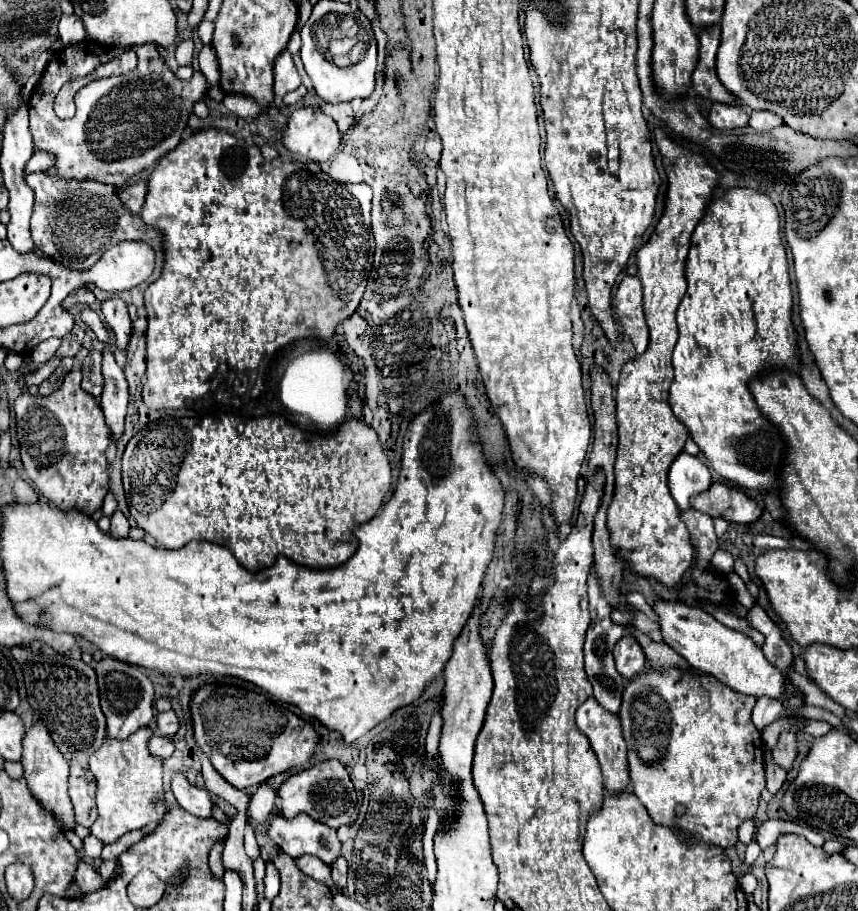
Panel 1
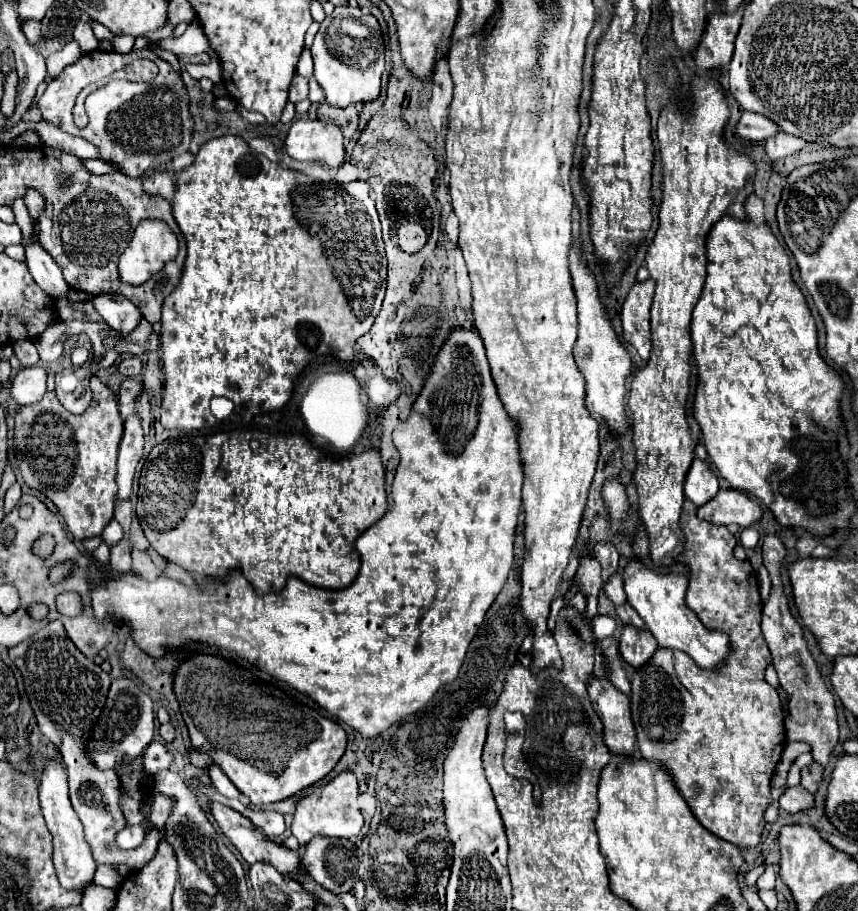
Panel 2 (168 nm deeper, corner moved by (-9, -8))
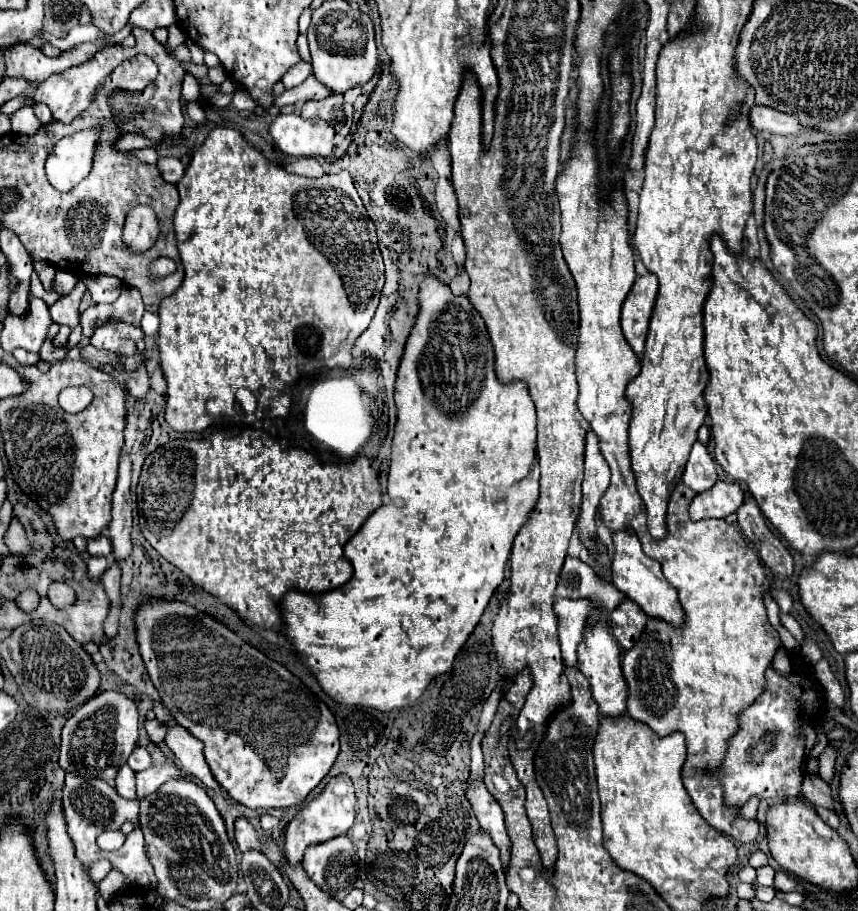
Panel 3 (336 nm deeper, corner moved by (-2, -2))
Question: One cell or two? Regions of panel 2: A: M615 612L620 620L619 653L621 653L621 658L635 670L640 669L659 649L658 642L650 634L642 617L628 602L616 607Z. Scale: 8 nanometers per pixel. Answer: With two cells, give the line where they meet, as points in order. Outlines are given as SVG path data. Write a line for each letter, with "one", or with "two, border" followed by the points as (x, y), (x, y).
A: two, border (620, 625), (628, 624), (648, 631)

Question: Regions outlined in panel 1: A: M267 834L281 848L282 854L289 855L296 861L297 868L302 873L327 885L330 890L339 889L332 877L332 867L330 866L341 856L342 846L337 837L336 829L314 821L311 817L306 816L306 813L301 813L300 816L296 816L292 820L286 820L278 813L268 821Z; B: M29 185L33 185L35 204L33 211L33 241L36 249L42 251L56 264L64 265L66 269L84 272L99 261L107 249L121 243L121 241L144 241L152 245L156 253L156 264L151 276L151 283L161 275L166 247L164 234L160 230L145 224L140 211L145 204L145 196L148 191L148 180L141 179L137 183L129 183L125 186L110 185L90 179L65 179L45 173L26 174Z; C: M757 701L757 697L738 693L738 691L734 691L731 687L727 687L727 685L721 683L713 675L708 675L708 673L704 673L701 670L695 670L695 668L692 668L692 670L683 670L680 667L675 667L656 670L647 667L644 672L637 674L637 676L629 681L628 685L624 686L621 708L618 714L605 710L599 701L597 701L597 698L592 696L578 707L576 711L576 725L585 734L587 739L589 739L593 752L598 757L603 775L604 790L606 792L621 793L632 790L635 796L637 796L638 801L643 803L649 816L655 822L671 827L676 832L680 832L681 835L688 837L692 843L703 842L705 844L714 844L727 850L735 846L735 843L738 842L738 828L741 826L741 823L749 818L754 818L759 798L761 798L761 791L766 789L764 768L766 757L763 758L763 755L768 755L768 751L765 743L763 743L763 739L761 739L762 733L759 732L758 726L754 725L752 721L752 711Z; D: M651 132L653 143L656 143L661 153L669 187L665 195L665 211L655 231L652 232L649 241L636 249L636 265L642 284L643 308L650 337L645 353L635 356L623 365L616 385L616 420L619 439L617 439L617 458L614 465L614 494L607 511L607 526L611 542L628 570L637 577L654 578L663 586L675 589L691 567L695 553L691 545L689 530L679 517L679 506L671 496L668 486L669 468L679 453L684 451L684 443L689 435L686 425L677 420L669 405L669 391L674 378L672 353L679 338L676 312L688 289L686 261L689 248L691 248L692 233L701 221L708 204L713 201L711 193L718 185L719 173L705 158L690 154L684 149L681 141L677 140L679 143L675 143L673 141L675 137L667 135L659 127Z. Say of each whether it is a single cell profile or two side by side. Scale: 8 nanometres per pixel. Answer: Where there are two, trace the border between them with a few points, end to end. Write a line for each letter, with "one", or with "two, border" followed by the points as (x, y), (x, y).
A: two, border (294, 860), (298, 856), (314, 855), (329, 865)
B: two, border (122, 186), (119, 194), (120, 200), (132, 212), (139, 214)
C: two, border (618, 713), (622, 737), (627, 749), (630, 789)
D: one

